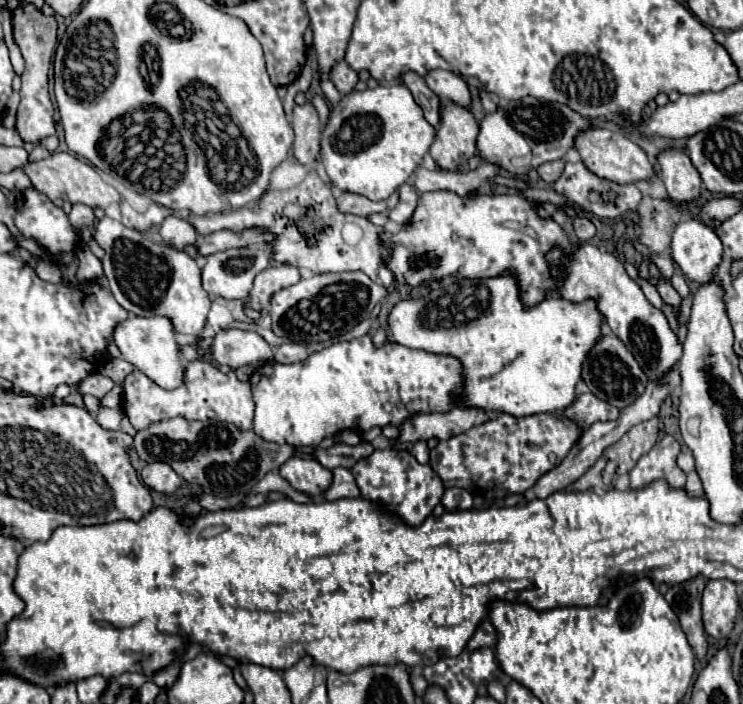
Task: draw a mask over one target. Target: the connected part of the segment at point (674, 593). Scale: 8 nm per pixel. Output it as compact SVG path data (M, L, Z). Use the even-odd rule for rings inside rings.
M696 577L692 581L684 581L680 585L670 587L666 593L666 601L670 603L672 611L678 615L680 627L684 629L688 643L692 645L698 659L704 659L708 651L708 641L706 641L702 611L700 611L704 583L706 583L704 577Z

